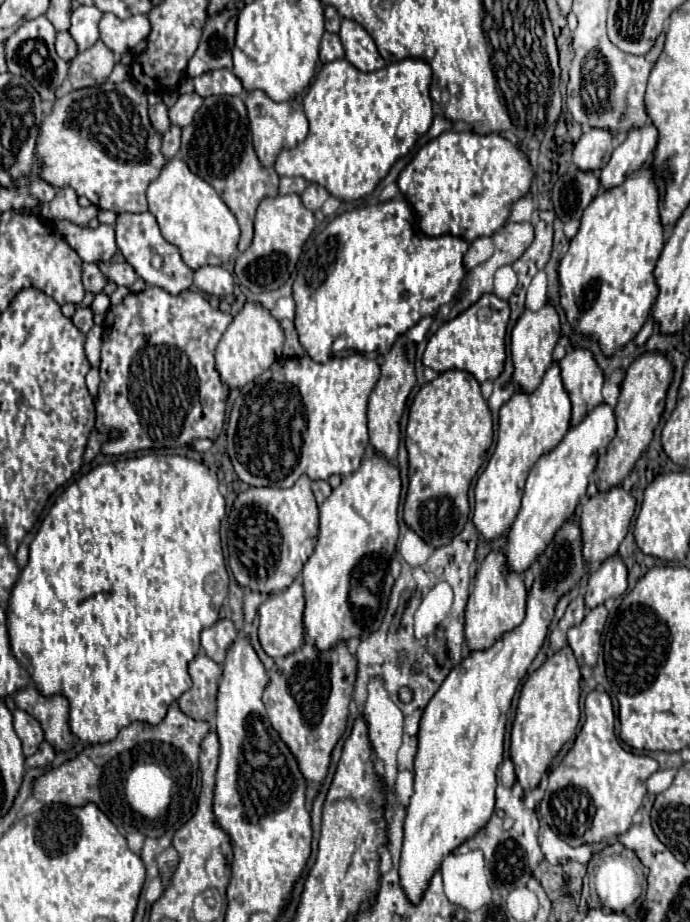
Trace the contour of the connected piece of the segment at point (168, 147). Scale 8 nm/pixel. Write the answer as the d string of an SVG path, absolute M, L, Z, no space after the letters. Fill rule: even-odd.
M171 126L171 128L163 134L161 152L163 152L163 156L169 160L169 158L173 158L173 156L179 152L179 146L181 146L181 128Z

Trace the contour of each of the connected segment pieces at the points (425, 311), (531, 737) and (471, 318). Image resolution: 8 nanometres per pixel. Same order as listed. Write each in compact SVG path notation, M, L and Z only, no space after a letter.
M395 198L395 200L383 202L383 204L371 204L371 206L365 206L365 208L357 208L353 212L345 212L345 214L337 216L335 220L331 220L325 226L325 230L315 236L313 246L303 254L303 258L299 262L297 278L293 282L293 300L297 304L297 310L295 310L295 330L299 334L301 346L305 348L305 352L315 362L325 362L325 360L329 360L333 356L339 356L345 350L355 350L355 352L361 352L361 354L371 354L371 352L385 354L391 348L391 344L395 342L395 338L399 334L405 334L411 326L415 326L419 322L419 318L433 316L439 310L439 306L443 306L443 304L447 304L447 302L453 300L453 296L459 292L461 282L465 278L463 254L465 254L465 250L467 250L469 244L463 238L455 238L455 236L429 238L423 232L421 232L421 238L419 238L419 232L421 230L419 230L417 222L415 222L415 216L413 216L413 210L411 210L409 202L403 200L403 198Z
M569 646L561 648L545 660L523 684L517 716L511 726L511 758L515 764L517 784L527 792L535 788L541 776L547 772L551 760L559 754L563 744L571 740L579 724L579 696L581 696L581 672L577 658Z
M485 294L481 296L481 300L477 300L477 304L469 306L457 318L445 322L429 338L429 344L423 354L423 364L439 374L447 370L465 370L471 376L475 376L479 384L495 380L503 372L507 360L505 352L507 322L509 322L509 302L497 298L495 294Z

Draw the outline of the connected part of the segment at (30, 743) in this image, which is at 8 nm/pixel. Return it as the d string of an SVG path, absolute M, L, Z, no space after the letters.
M15 708L13 710L13 726L15 726L19 740L23 742L23 754L33 756L33 752L37 752L37 748L43 740L43 730L41 730L39 722L35 718L31 718L27 712Z

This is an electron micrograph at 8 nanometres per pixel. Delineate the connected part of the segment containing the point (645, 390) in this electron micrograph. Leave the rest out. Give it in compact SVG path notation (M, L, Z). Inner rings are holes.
M645 352L639 358L635 358L633 364L627 368L623 384L621 384L621 396L615 406L617 434L611 440L607 454L601 456L595 468L599 490L609 490L611 486L621 484L623 478L631 472L635 460L649 446L653 438L653 430L661 420L663 408L665 408L665 396L667 396L667 388L671 380L673 380L673 364L661 352Z

